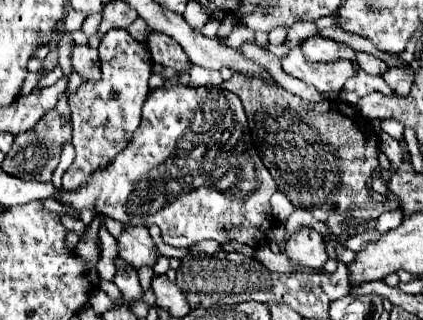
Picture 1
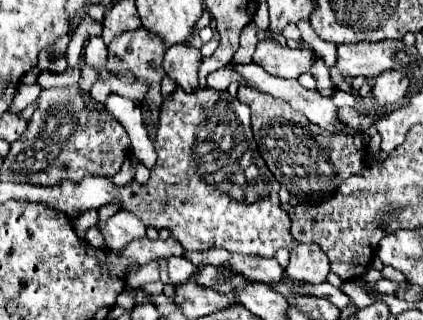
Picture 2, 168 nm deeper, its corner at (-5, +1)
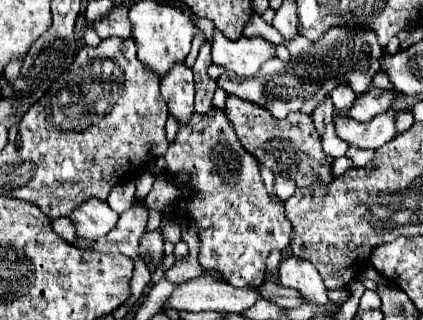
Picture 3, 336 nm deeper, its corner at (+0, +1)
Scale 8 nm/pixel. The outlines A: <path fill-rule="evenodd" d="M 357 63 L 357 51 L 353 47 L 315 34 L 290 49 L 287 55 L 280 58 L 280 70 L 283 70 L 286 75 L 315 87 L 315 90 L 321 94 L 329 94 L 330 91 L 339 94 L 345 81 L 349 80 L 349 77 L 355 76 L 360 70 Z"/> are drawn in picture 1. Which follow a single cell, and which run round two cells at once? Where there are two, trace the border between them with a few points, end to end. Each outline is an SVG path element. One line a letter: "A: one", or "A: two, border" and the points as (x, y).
A: two, border (300, 45), (302, 52), (310, 59), (325, 62), (347, 61), (357, 66)

